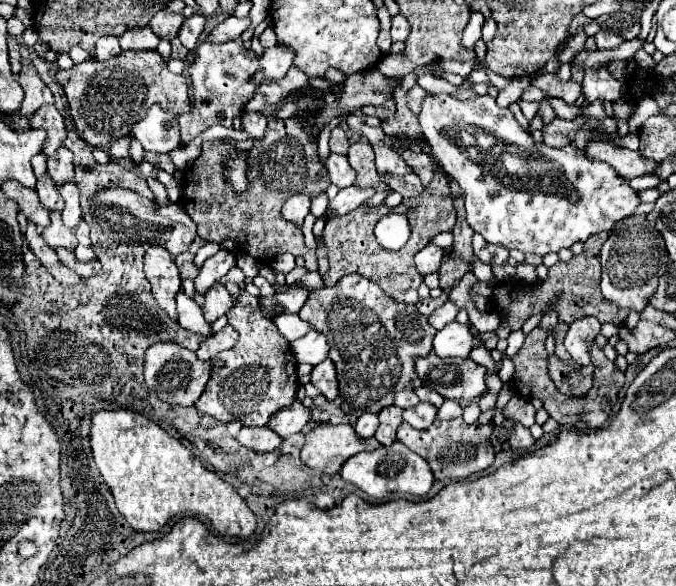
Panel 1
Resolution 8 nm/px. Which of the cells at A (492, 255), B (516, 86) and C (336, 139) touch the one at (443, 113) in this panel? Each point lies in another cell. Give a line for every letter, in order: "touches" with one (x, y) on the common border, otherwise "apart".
A: touches (489, 242)
B: touches (498, 104)
C: apart

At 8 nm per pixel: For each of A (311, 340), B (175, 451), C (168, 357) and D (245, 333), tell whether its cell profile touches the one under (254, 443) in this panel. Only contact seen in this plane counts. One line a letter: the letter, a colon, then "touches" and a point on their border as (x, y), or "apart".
A: apart
B: apart
C: apart
D: touches (254, 427)

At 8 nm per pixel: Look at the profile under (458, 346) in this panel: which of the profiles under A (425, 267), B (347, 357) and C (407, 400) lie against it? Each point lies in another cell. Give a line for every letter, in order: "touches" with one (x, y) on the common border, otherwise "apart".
A: apart
B: touches (432, 339)
C: apart

